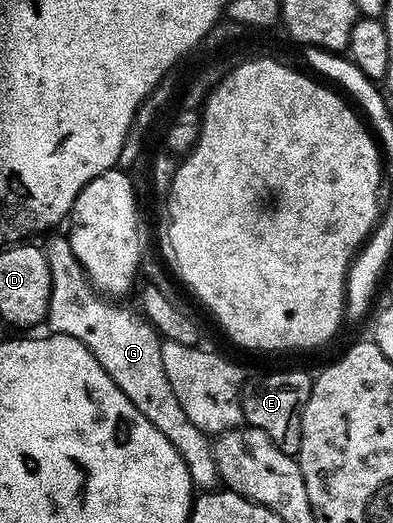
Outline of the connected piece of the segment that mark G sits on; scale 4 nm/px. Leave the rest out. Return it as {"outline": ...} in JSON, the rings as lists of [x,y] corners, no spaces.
{"outline":[[[67,236],[52,238],[43,247],[46,260],[50,264],[50,308],[46,319],[47,329],[54,334],[70,336],[82,344],[106,368],[110,380],[122,388],[132,404],[172,444],[186,462],[193,485],[200,490],[213,489],[219,483],[217,464],[209,435],[190,423],[190,418],[178,403],[170,380],[166,377],[166,367],[162,365],[162,338],[155,327],[139,309],[131,310],[120,300],[105,296],[92,285],[86,276],[74,248],[70,248]]]}

